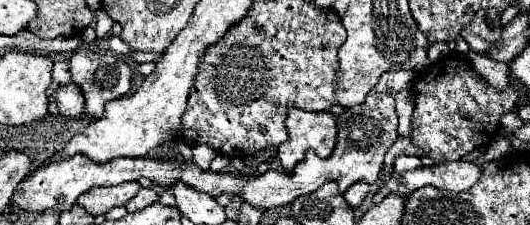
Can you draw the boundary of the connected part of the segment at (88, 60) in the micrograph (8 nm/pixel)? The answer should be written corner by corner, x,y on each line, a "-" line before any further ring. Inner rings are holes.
81,43
77,51
73,51
73,55
69,59
69,71
71,71
71,81
75,85
79,85
83,95
85,95
87,113
95,119
103,117
103,107
107,101
123,97
133,85
133,69
125,59
115,57
115,55
107,55
107,53
91,51
91,49
87,49
85,43

